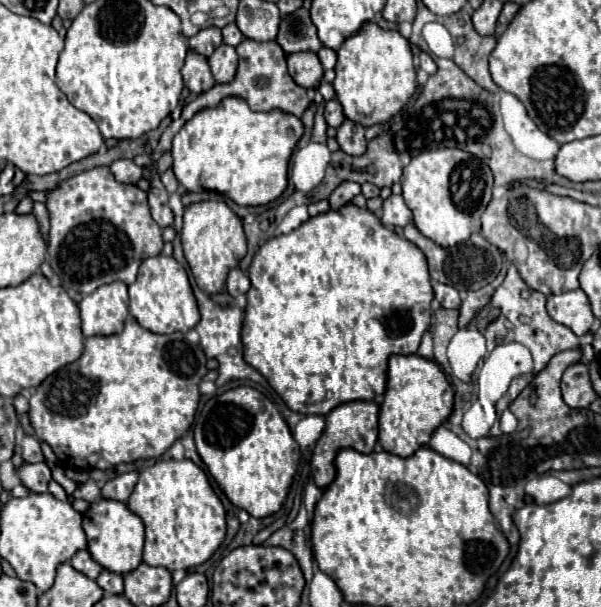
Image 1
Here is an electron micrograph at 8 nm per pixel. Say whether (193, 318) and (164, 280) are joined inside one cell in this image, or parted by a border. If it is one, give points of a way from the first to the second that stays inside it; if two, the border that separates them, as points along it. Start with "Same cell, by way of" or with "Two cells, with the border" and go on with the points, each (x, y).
Same cell, by way of (188, 303), (178, 297)

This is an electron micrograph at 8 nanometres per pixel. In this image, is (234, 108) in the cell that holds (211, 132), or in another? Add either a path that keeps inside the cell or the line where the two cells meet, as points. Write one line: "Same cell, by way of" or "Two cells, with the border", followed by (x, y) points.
Same cell, by way of (210, 130)

